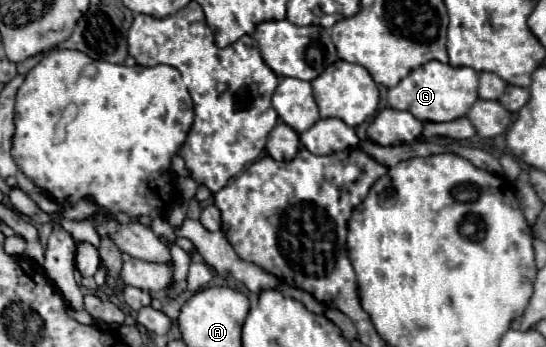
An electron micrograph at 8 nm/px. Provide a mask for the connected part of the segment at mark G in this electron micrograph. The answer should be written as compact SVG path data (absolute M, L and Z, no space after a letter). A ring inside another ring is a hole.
M431 60L425 66L411 70L397 86L393 86L387 94L387 102L391 108L407 110L423 122L451 122L471 110L471 104L479 98L477 84L479 76L473 68L453 68Z

